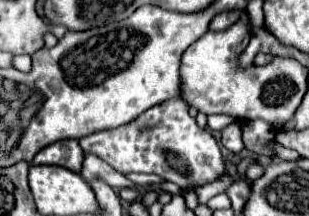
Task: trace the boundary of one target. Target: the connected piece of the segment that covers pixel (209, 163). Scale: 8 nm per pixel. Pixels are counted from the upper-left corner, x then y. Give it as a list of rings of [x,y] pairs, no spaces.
[[[169,99],[158,106],[148,108],[144,114],[128,124],[112,130],[94,132],[80,140],[80,146],[88,154],[96,154],[122,174],[144,172],[158,174],[168,182],[182,188],[196,188],[214,182],[224,174],[224,160],[220,146],[208,130],[198,128],[196,120],[189,114],[189,107],[182,99]]]

